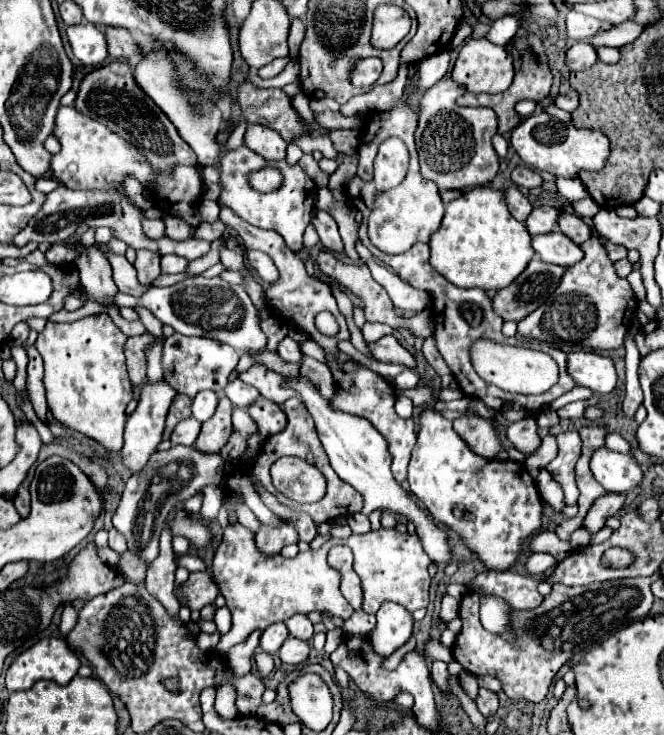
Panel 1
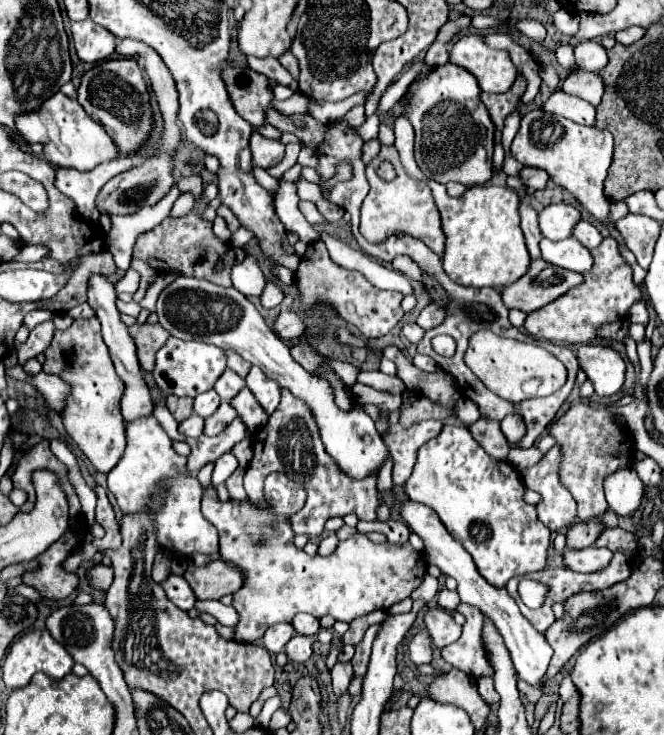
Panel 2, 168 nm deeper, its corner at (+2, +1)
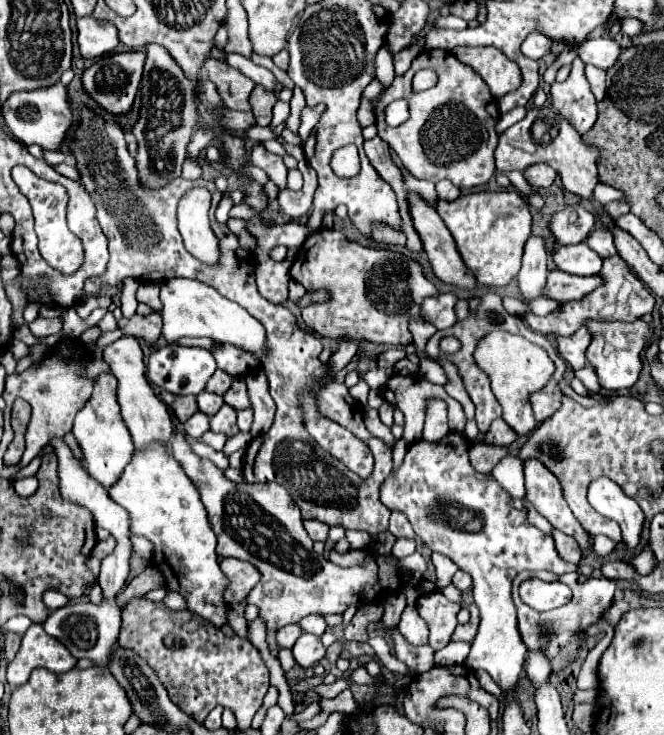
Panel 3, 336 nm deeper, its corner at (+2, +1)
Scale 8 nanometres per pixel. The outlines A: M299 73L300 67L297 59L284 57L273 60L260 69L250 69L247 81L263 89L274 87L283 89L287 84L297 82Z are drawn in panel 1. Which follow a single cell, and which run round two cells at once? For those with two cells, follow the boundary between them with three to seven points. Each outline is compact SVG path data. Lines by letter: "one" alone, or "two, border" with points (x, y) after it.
A: two, border (291, 59), (281, 72), (270, 78), (261, 78), (256, 72), (257, 69)

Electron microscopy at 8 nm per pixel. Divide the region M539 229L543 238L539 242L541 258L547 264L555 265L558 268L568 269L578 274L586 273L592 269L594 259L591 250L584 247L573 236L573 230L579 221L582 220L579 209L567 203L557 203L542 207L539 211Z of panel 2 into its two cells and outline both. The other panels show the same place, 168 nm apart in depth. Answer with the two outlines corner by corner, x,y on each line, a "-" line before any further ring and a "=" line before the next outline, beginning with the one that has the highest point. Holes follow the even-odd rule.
563,202
542,207
538,217
543,238
552,241
572,237
574,227
582,220
579,209
=
574,236
562,241
542,238
539,248
543,261
571,272
586,273
592,269
594,264
591,250
584,247

